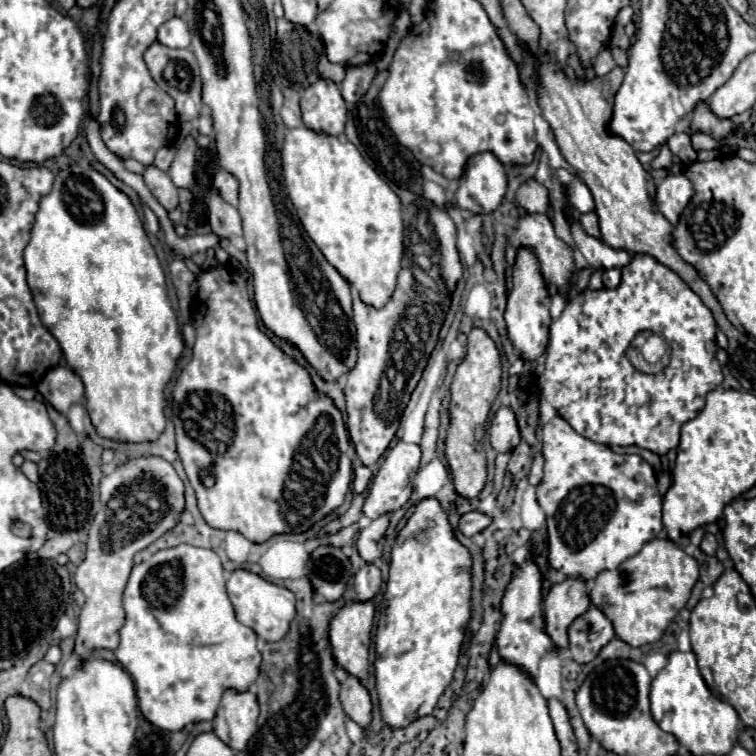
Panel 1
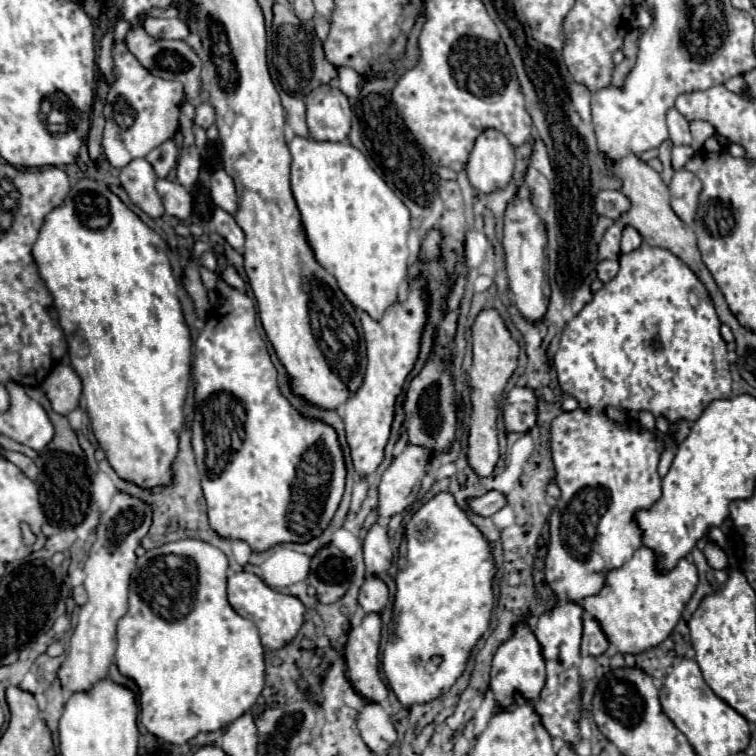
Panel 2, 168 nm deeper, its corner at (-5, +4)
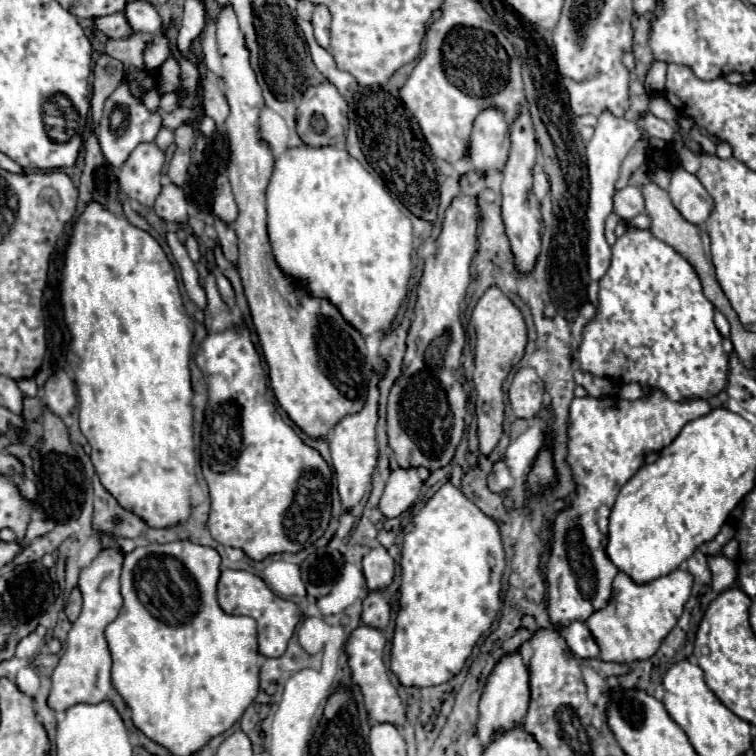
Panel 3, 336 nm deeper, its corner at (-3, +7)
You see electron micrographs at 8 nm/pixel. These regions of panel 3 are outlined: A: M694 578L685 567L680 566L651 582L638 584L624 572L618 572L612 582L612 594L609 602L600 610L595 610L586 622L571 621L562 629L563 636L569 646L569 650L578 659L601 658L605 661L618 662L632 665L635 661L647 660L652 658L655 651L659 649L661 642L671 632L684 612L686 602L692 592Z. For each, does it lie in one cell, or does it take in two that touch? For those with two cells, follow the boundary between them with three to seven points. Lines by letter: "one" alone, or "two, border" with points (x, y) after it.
A: two, border (586, 622), (592, 638), (600, 649), (600, 656)

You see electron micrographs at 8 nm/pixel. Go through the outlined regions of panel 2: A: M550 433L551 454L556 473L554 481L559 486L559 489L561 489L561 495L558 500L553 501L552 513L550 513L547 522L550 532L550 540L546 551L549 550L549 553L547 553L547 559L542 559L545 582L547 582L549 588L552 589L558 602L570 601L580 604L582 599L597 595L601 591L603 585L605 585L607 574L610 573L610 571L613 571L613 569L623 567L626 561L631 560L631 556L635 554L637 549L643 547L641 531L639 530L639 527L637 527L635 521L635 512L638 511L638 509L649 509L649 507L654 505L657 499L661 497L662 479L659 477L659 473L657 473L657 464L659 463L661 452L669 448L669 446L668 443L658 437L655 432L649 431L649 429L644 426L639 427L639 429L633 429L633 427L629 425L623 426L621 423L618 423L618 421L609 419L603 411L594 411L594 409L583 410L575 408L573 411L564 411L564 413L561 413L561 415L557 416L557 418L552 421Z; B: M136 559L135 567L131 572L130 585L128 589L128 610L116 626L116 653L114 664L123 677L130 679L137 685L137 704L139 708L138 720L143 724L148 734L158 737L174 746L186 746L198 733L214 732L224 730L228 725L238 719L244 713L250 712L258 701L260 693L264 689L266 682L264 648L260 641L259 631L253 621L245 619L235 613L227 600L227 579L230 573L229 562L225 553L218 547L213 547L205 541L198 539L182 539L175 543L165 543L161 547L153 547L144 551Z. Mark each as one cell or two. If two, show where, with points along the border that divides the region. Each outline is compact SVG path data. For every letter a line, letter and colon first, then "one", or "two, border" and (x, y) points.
A: one
B: one

